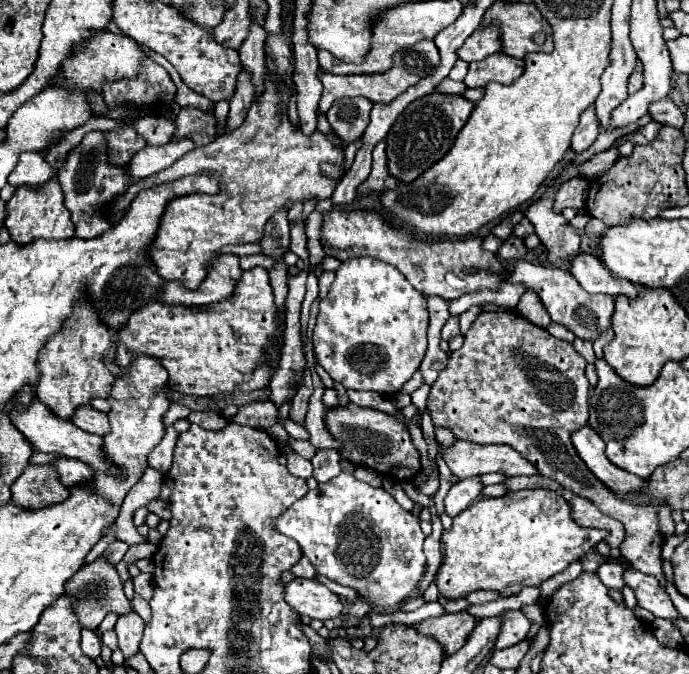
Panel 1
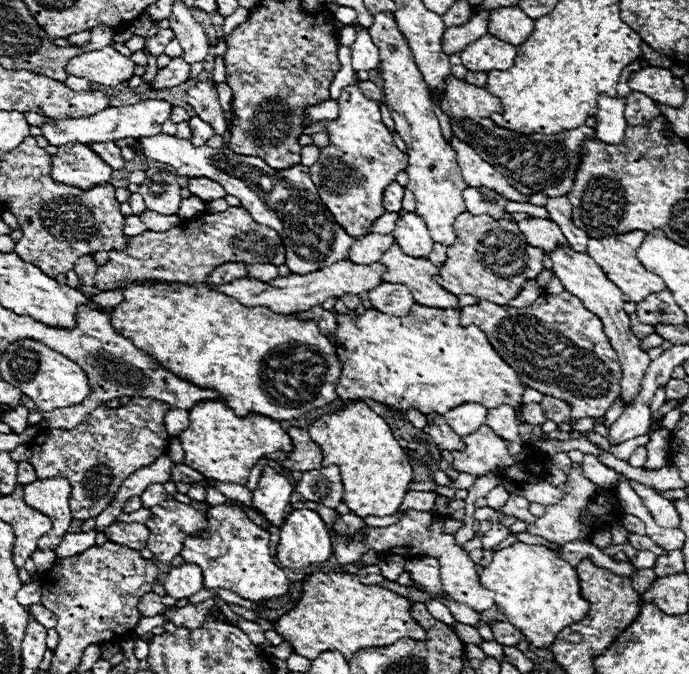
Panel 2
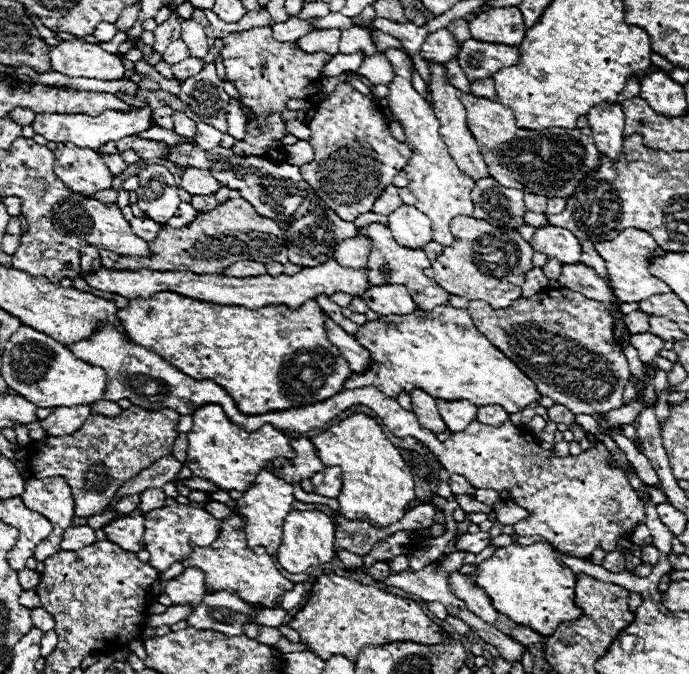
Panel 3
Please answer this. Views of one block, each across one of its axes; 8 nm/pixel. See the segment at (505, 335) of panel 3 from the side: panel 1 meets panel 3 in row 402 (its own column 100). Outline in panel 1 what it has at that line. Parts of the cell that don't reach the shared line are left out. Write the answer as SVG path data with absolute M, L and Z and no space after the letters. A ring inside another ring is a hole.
M102 556L96 558L96 562L92 562L90 566L82 566L74 578L66 584L66 592L72 594L74 600L74 610L76 616L80 618L80 624L88 630L98 628L98 624L104 620L104 616L108 612L116 612L116 614L128 614L132 610L128 598L124 596L124 588L122 582L118 578L118 572L112 568L112 564L108 564L108 560L104 560Z

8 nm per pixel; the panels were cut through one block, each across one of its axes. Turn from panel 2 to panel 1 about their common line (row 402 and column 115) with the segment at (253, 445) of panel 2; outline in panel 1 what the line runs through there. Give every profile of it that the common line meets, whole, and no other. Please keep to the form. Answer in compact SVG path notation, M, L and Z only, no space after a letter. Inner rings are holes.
M288 16L288 24L282 26L282 34L280 36L268 36L266 40L266 66L268 66L268 74L266 74L266 92L260 96L260 102L258 104L252 104L252 108L248 110L248 116L244 120L244 124L230 132L230 134L220 134L214 142L206 144L206 146L200 146L200 148L194 148L192 152L188 152L186 156L182 156L180 160L176 160L170 168L150 176L150 178L144 178L144 180L138 180L138 182L132 182L130 188L126 188L126 192L122 196L118 196L118 200L114 202L114 208L110 208L110 218L112 222L118 222L128 206L132 204L132 200L136 198L136 194L144 188L150 188L154 184L164 184L164 182L174 182L174 180L180 180L182 176L190 176L190 174L198 174L198 172L206 172L206 174L218 174L218 180L220 180L220 192L218 194L188 194L188 196L182 196L182 198L174 198L166 204L166 210L160 218L160 224L158 224L158 232L148 248L148 256L156 268L156 272L164 278L164 280L180 280L186 288L198 288L206 276L206 264L210 260L216 258L216 250L220 250L222 246L226 244L246 244L246 242L260 242L262 240L262 228L264 224L268 222L268 218L280 210L284 204L290 208L294 202L304 202L304 200L310 200L310 198L318 198L318 200L324 200L324 198L330 198L330 194L334 192L334 186L336 182L326 178L320 170L320 164L322 162L332 162L332 164L338 164L338 166L344 166L344 148L340 144L332 144L324 134L320 134L318 130L312 134L312 136L304 136L300 130L296 130L290 120L288 120L288 114L278 114L284 106L284 110L288 108L288 98L290 98L290 88L284 84L284 78L286 78L286 72L292 72L292 66L290 66L290 40L288 36L292 34L292 16ZM274 80L274 81L273 81ZM282 83L282 94L278 92L278 84Z

